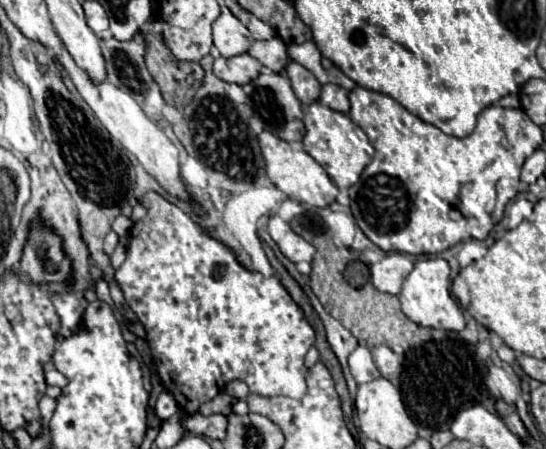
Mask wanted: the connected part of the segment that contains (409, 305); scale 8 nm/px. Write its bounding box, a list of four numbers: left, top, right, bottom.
[399,258,465,332]

